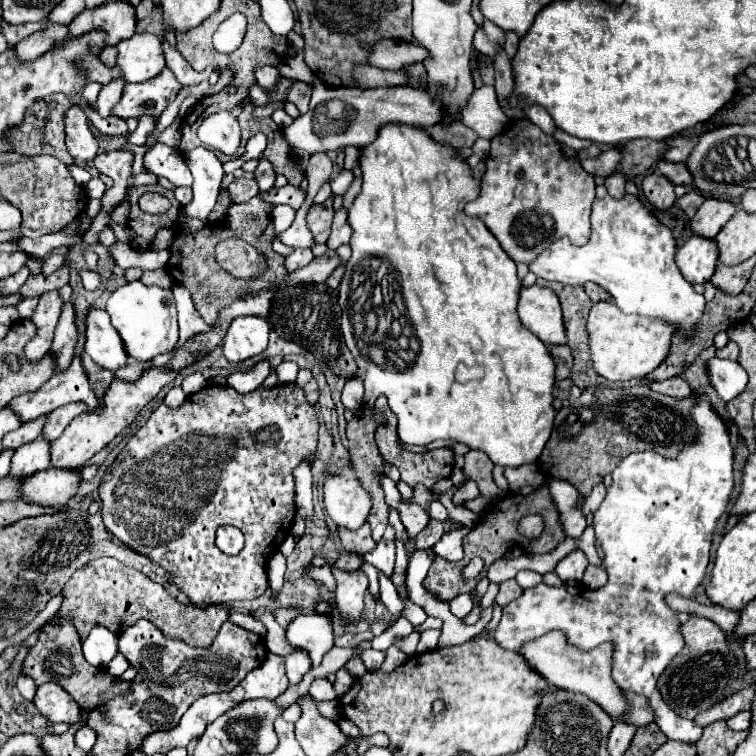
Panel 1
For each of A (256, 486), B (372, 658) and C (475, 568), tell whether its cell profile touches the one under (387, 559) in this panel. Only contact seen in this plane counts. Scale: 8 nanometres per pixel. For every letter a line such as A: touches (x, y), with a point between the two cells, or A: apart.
A: apart
B: apart
C: apart

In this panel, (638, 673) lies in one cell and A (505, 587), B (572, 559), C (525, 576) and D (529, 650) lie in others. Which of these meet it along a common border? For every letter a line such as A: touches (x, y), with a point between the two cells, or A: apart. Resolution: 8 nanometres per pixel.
A: touches (514, 599)
B: touches (572, 583)
C: touches (532, 586)
D: touches (579, 649)

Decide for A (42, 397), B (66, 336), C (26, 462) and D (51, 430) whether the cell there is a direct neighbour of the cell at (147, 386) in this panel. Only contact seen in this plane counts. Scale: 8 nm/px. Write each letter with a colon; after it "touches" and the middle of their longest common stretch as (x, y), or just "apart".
A: touches (99, 406)
B: apart
C: touches (50, 453)
D: touches (68, 424)

